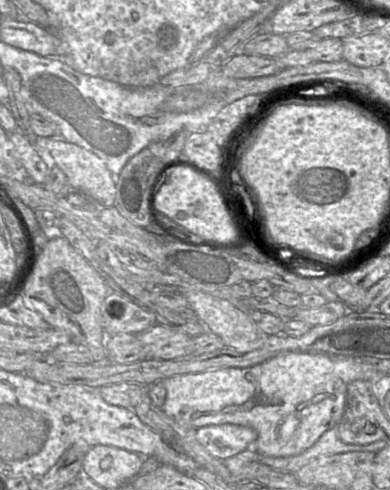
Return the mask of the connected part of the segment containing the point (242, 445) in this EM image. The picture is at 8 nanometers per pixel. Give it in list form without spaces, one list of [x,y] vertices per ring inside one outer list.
[[[221,424],[196,429],[197,441],[215,458],[226,460],[252,448],[256,432],[244,426]]]

